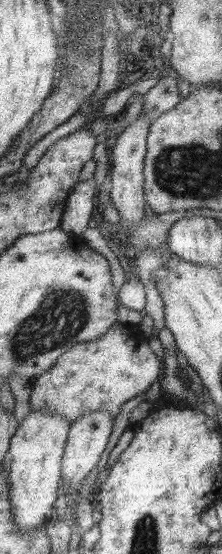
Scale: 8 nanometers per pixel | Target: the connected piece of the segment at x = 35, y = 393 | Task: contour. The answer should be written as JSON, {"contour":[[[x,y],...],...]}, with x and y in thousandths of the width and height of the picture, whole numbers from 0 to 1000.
{"contour":[[[527,581],[459,601],[459,606],[324,623],[275,637],[270,646],[212,673],[144,684],[144,702],[126,713],[126,742],[243,744],[288,751],[311,760],[306,765],[423,740],[468,740],[518,755],[550,727],[649,709],[667,697],[712,684],[721,670],[730,670],[730,652],[694,644],[694,637],[649,623],[649,608],[631,605],[631,597],[613,597],[613,590],[595,590],[595,585]]]}

